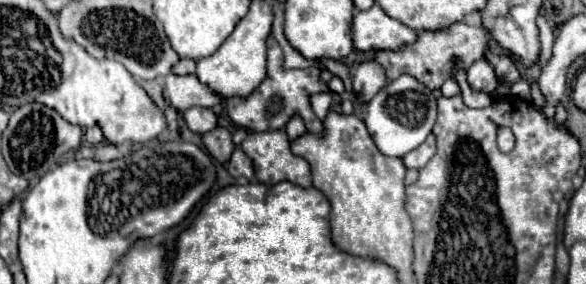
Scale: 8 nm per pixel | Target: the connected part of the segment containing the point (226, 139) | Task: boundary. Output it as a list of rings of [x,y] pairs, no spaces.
[[[217,126],[217,128],[211,130],[209,134],[203,134],[201,138],[203,138],[203,144],[205,144],[207,152],[209,152],[215,160],[219,160],[219,162],[223,164],[223,162],[227,162],[227,160],[231,158],[235,144],[231,142],[231,132],[229,132],[227,128]]]

